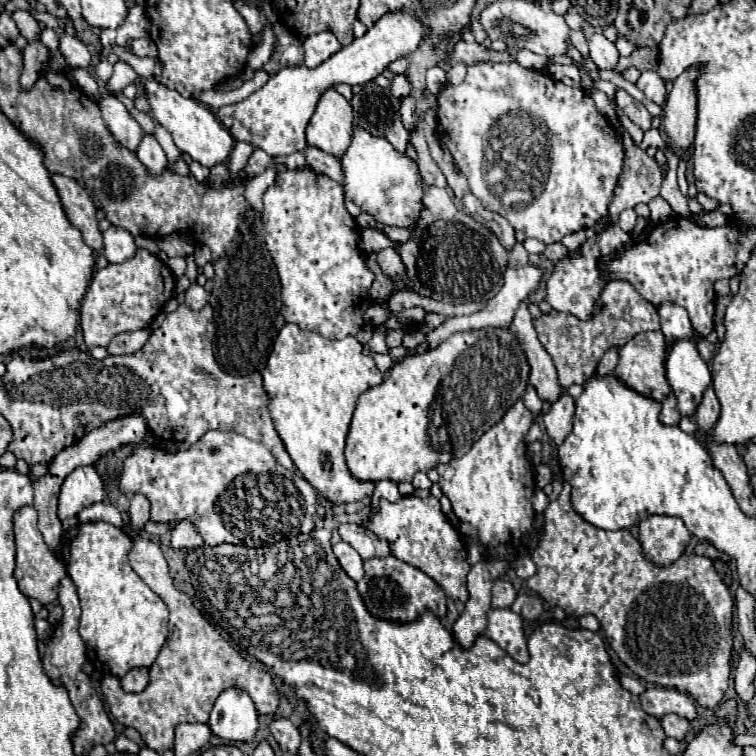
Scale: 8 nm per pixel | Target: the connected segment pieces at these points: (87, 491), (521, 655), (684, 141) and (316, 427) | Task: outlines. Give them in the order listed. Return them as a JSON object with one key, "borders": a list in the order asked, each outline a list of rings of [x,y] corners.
{"borders":[[[[78,466],[70,472],[60,488],[58,518],[68,520],[78,516],[84,508],[100,502],[106,494],[104,482],[94,466]]],[[[498,608],[488,612],[488,628],[486,636],[494,640],[502,650],[506,650],[516,662],[526,664],[530,660],[524,622],[510,608]]],[[[698,68],[686,70],[672,82],[672,90],[664,104],[664,132],[672,150],[688,150],[694,144],[696,128],[696,90],[694,80]]],[[[286,324],[274,342],[262,378],[270,394],[268,408],[274,426],[296,470],[314,490],[330,504],[352,504],[372,496],[376,482],[354,478],[344,460],[356,400],[370,386],[382,382],[382,372],[364,354],[364,346],[354,336],[330,340],[318,332],[306,332],[296,324]]]]}

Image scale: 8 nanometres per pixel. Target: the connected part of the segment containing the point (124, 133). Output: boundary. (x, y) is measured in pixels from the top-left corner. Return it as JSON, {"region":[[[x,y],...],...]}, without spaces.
{"region":[[[104,96],[100,100],[100,110],[106,126],[114,134],[114,138],[128,148],[130,152],[138,150],[138,144],[144,138],[144,130],[140,124],[130,116],[130,112],[124,108],[124,104],[116,96]]]}

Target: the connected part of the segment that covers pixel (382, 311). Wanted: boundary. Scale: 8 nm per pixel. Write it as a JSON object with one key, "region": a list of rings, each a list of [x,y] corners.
{"region":[[[372,304],[370,308],[368,308],[368,312],[366,312],[366,322],[370,324],[382,324],[382,322],[386,322],[388,320],[388,316],[390,316],[390,312],[386,310],[386,308],[382,308],[380,304]]]}

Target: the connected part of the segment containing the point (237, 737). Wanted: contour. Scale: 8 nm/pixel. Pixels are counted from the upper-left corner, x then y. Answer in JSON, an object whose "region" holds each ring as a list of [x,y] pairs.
{"region":[[[238,688],[224,690],[210,710],[208,726],[218,738],[230,742],[252,742],[258,732],[254,700]]]}

